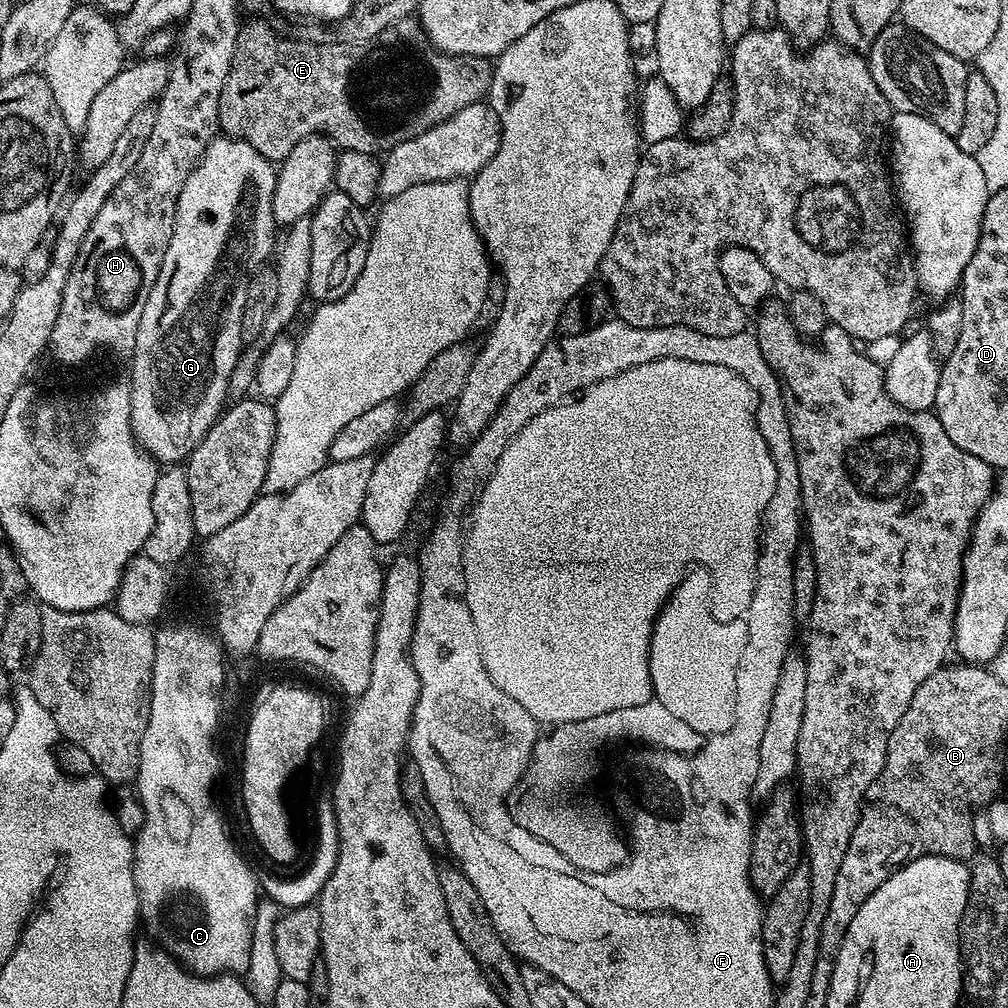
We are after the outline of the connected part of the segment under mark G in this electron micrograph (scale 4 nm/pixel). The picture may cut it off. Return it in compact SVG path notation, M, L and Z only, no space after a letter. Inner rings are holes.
M217 135L204 151L204 159L197 164L196 169L186 178L186 186L182 186L182 194L178 198L176 207L176 221L170 238L170 246L166 246L166 254L162 258L162 266L158 278L154 282L154 290L150 290L150 298L146 302L146 310L142 310L142 322L138 322L138 338L130 357L132 363L132 433L136 436L136 443L156 461L160 466L176 466L187 461L192 452L200 445L200 439L207 434L210 426L220 417L226 407L232 387L234 366L240 359L242 351L242 314L246 306L246 290L250 274L265 263L264 260L273 255L278 244L278 225L274 218L274 186L276 185L277 169L273 161L268 160L254 146L245 140L234 140L230 136Z

